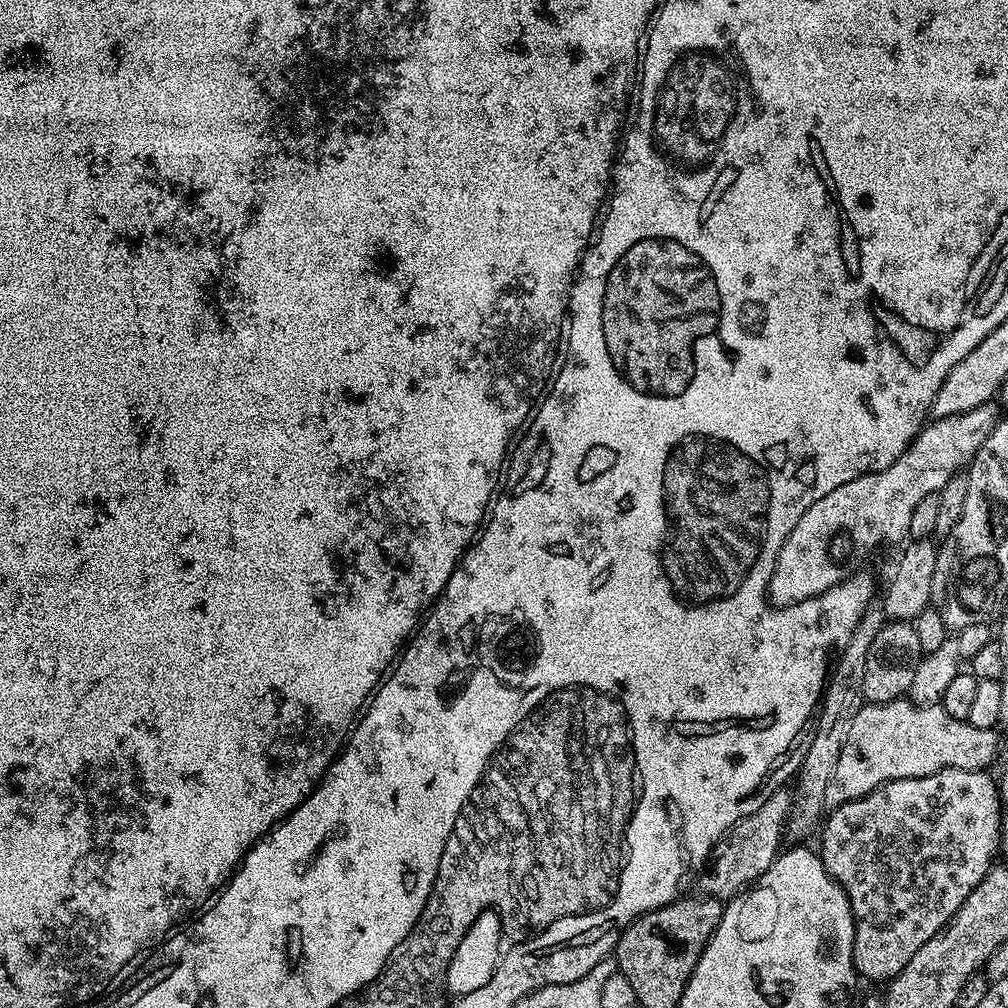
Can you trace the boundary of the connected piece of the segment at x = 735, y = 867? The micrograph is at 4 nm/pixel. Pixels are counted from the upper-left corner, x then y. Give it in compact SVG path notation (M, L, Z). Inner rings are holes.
M777 790L769 800L762 802L762 806L758 806L758 810L754 810L754 814L742 818L734 827L729 828L712 848L712 855L708 857L698 877L701 888L699 891L713 900L727 902L755 884L759 876L770 870L782 851L780 839L785 839L788 812L791 808L792 792Z

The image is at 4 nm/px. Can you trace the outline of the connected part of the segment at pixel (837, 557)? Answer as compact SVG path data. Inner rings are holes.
M989 402L969 412L958 412L955 416L942 416L925 423L911 446L890 466L886 466L886 470L868 472L818 498L818 502L814 502L814 506L810 506L810 510L806 510L806 514L798 518L798 526L790 530L786 542L782 542L782 550L778 550L778 558L774 562L774 570L768 583L771 603L787 606L798 600L820 596L836 584L849 579L859 569L856 567L867 558L868 552L874 551L879 544L884 544L887 540L903 541L908 536L910 517L914 515L918 502L922 502L922 498L927 496L936 495L942 490L942 486L946 486L946 482L950 482L950 478L961 475L967 469L974 454L978 454L978 446L982 446L990 430L994 430L997 419L997 405Z

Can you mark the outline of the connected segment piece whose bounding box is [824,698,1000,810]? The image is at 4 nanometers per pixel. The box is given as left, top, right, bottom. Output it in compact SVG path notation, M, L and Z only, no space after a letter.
M901 698L885 704L865 703L864 708L858 710L858 714L850 722L850 735L846 738L846 746L842 746L842 754L838 754L838 766L834 766L830 782L826 782L825 809L831 810L851 800L862 798L892 780L926 778L930 774L938 774L944 768L971 772L991 769L992 759L1000 748L1000 740L996 734L996 728L979 728L968 719L950 718L950 714L946 714L939 702L917 704L911 699Z

